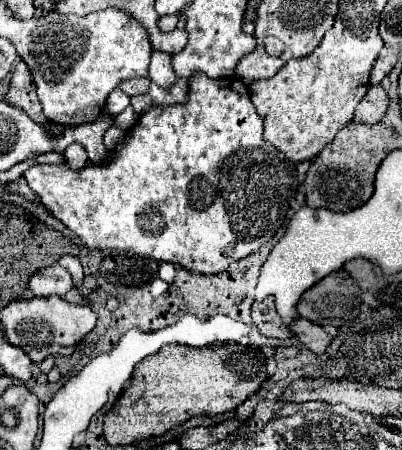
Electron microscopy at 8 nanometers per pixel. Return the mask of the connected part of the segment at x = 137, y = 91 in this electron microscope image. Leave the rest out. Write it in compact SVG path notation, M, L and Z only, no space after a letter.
M133 78L133 80L125 80L125 82L121 82L119 88L121 88L126 94L129 94L129 96L135 96L147 94L149 84L151 84L149 78Z

